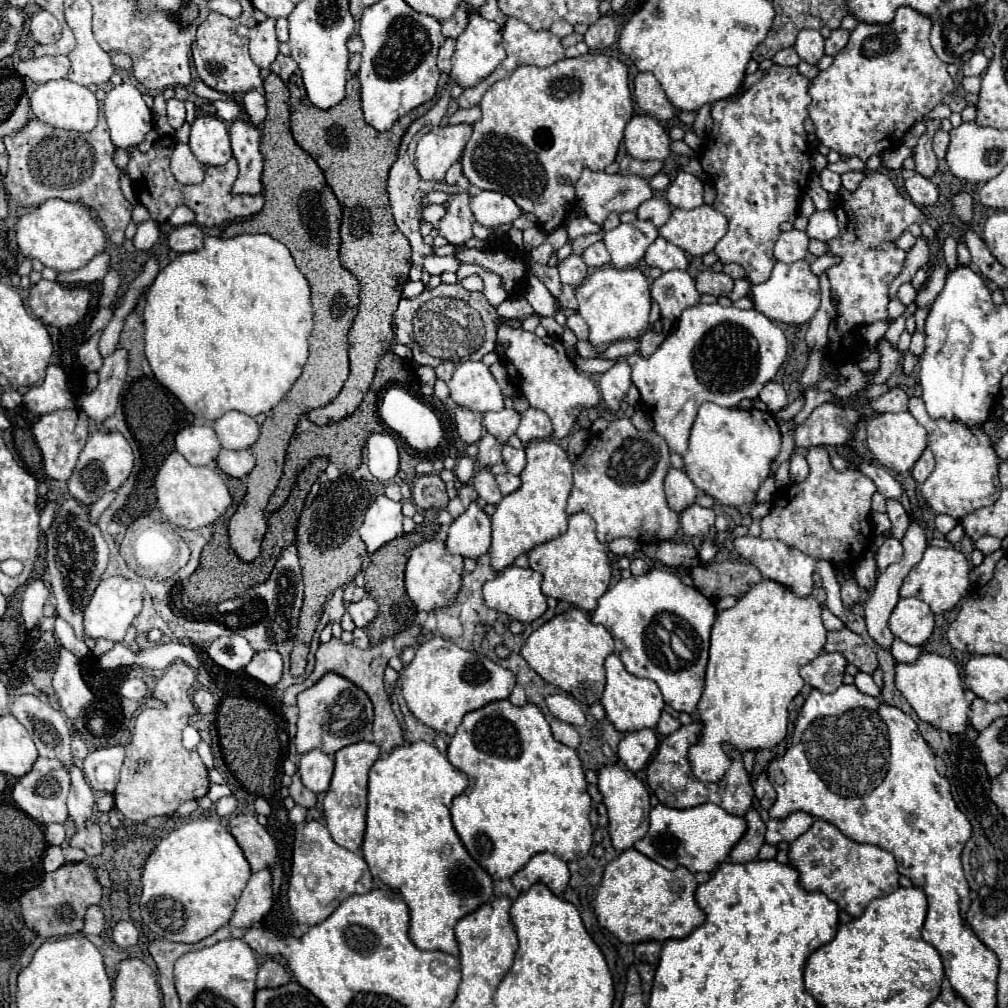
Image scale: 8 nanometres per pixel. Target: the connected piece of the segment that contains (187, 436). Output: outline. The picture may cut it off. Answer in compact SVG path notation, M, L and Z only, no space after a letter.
M188 425L182 431L178 431L178 435L176 435L176 451L192 465L214 465L220 449L222 449L222 445L216 437L216 431L206 425Z

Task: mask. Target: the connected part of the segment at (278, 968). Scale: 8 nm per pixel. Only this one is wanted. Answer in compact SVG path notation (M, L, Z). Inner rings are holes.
M266 959L260 969L258 969L258 977L256 977L256 987L258 989L266 989L266 987L280 987L286 985L290 981L290 973L276 961L276 959Z

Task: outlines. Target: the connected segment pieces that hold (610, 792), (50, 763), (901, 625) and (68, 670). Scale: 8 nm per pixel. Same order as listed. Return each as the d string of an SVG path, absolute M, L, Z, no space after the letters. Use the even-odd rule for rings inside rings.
M616 763L610 767L604 767L598 771L598 789L604 797L604 805L608 809L608 833L612 847L622 853L626 849L632 849L636 841L640 841L646 835L648 829L648 815L650 815L650 795L640 779L636 779L634 773L630 773L624 765Z
M40 757L34 763L34 769L18 779L18 783L14 785L12 797L18 803L18 807L22 811L26 811L32 819L36 819L44 825L48 825L48 823L64 825L68 819L68 809L66 809L68 789L70 789L70 775L66 773L66 769L62 769L62 763L58 759Z
M904 597L894 607L888 627L896 639L902 639L908 645L922 645L934 631L934 615L924 601Z
M60 647L58 651L60 651L60 661L58 661L58 667L56 667L56 673L52 679L52 687L56 691L56 697L60 701L62 711L66 713L66 717L76 719L80 709L86 703L90 703L94 699L94 695L82 679L76 655L72 655L64 647Z

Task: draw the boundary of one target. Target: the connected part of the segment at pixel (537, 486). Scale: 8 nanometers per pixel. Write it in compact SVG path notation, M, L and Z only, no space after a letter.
M538 439L526 445L526 467L520 473L522 485L502 497L492 515L492 545L490 559L494 571L502 571L512 565L514 559L522 553L528 553L534 545L546 543L568 529L566 499L572 489L572 463L566 451L552 439Z

